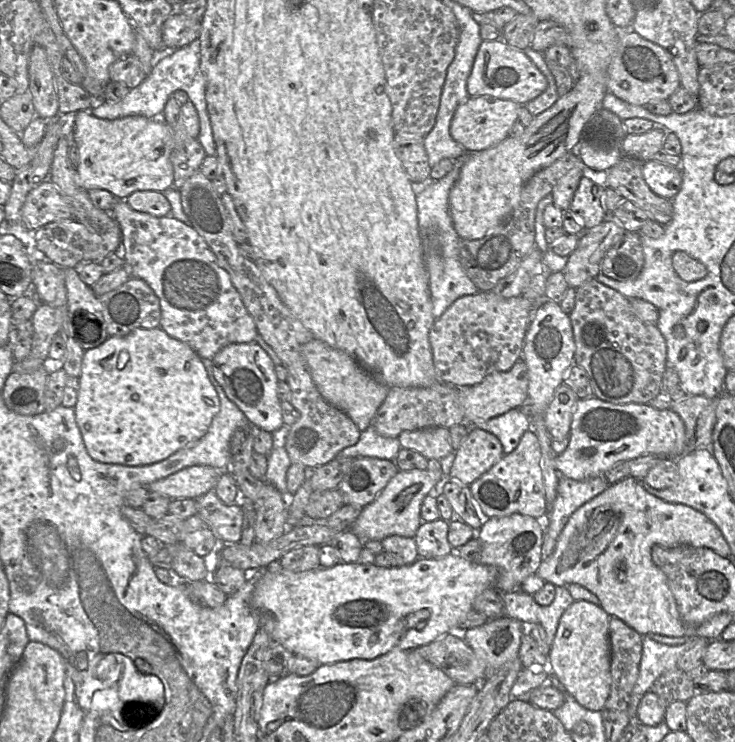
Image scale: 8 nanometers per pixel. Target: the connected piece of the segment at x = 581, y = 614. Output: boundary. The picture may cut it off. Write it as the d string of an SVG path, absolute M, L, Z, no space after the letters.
M585 600L574 601L562 614L547 655L547 668L560 686L583 707L601 711L611 689L610 615Z

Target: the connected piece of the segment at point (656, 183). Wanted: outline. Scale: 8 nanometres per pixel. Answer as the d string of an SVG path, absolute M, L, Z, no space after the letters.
M656 160L643 162L642 174L646 184L658 196L672 200L682 186L680 168Z

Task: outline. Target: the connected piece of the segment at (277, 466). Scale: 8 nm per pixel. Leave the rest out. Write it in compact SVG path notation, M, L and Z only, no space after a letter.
M284 424L272 433L273 446L267 456L268 466L265 477L265 482L273 485L284 496L289 496L286 474L288 468L292 465L285 447L289 427Z

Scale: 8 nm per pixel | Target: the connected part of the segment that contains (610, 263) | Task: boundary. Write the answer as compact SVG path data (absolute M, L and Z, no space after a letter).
M640 231L626 232L605 254L601 272L614 280L633 281L643 265L642 234Z

